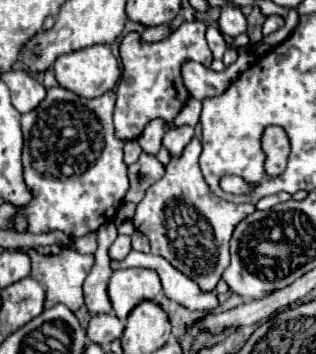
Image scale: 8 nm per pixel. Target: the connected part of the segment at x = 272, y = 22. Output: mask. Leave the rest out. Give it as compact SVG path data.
M269 16L269 18L265 20L265 24L263 24L262 27L263 36L269 36L271 32L279 30L283 24L285 24L285 20L283 20L281 16Z

